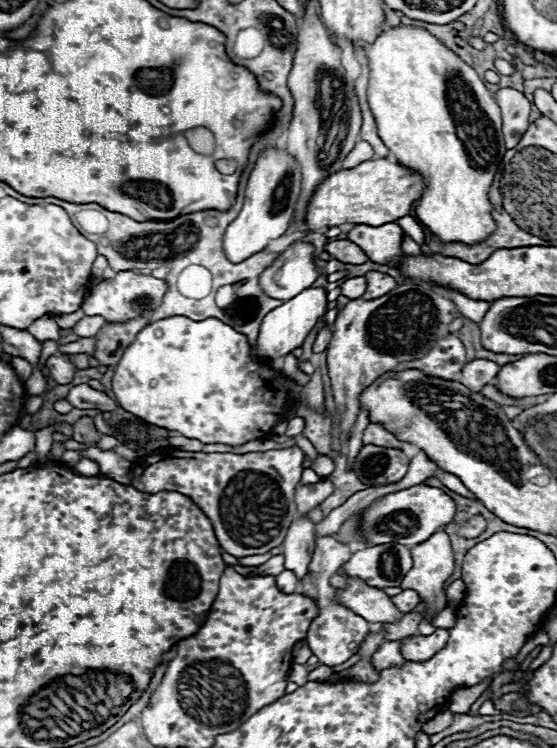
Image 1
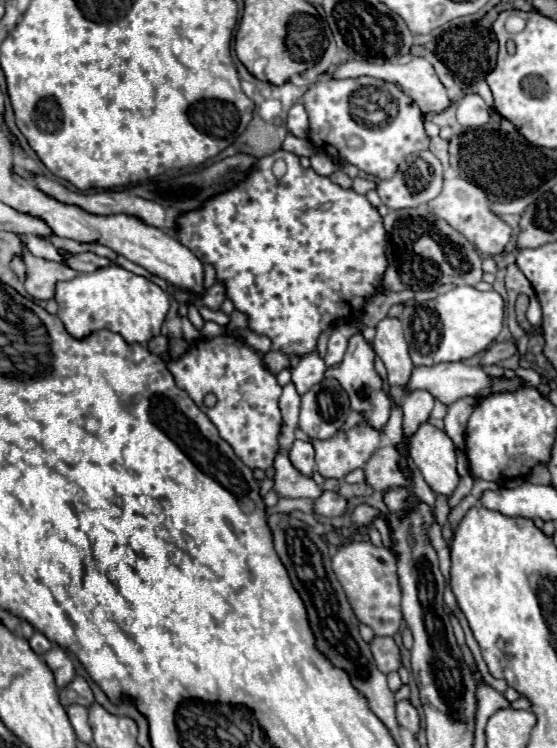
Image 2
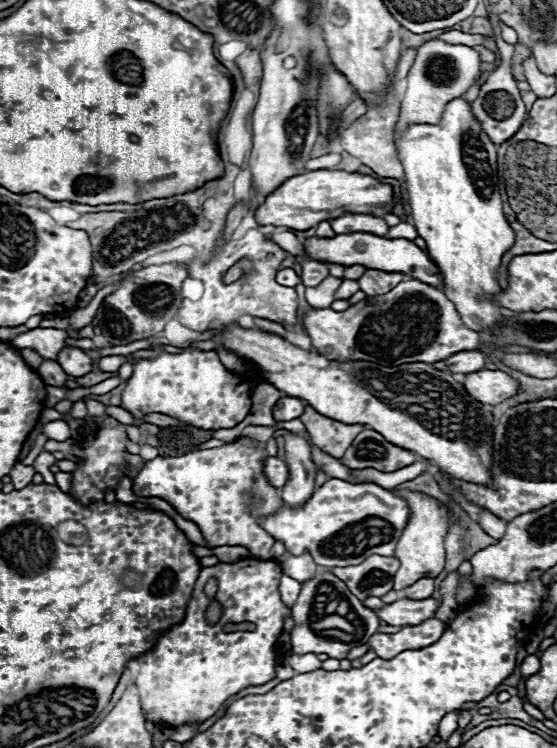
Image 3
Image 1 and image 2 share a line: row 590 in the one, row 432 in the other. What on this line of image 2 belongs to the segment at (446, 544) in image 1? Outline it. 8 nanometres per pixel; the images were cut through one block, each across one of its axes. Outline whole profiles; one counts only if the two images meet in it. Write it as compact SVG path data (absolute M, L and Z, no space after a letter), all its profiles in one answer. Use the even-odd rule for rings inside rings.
M428 422L410 440L410 458L424 476L426 484L444 496L452 496L460 476L456 472L456 448L444 430Z

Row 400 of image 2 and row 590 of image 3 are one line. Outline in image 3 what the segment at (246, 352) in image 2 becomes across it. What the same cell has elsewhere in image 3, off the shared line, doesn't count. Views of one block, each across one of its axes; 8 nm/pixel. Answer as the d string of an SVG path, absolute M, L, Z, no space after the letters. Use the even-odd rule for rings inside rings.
M244 558L244 560L234 562L234 564L224 564L224 562L220 562L220 564L216 564L216 566L202 568L202 572L200 572L200 576L198 576L198 580L196 580L196 588L194 588L194 592L192 592L192 600L188 602L186 618L184 618L178 626L172 626L172 628L156 642L154 648L150 648L144 656L138 658L138 662L140 662L140 674L136 676L136 688L138 688L138 694L140 694L140 704L142 704L142 710L144 710L146 720L150 720L150 722L156 724L156 726L172 726L172 728L184 726L184 724L192 724L192 722L202 724L204 720L212 718L212 716L220 710L220 706L222 706L230 696L238 694L240 690L244 690L244 688L248 688L248 686L260 686L260 684L266 684L266 682L270 682L270 680L276 678L276 666L278 666L278 662L280 662L280 656L276 654L276 642L278 642L278 636L280 636L280 632L282 632L284 618L286 618L286 616L292 616L290 608L280 600L280 592L278 592L280 576L282 576L282 568L280 568L280 564L278 564L276 560ZM210 578L216 578L216 580L218 580L216 600L222 604L222 618L218 620L218 624L208 624L208 622L204 620L204 612L206 612L206 608L208 608L208 604L210 604L210 600L208 600L206 594L204 594L204 586L206 586L206 582L208 582Z

